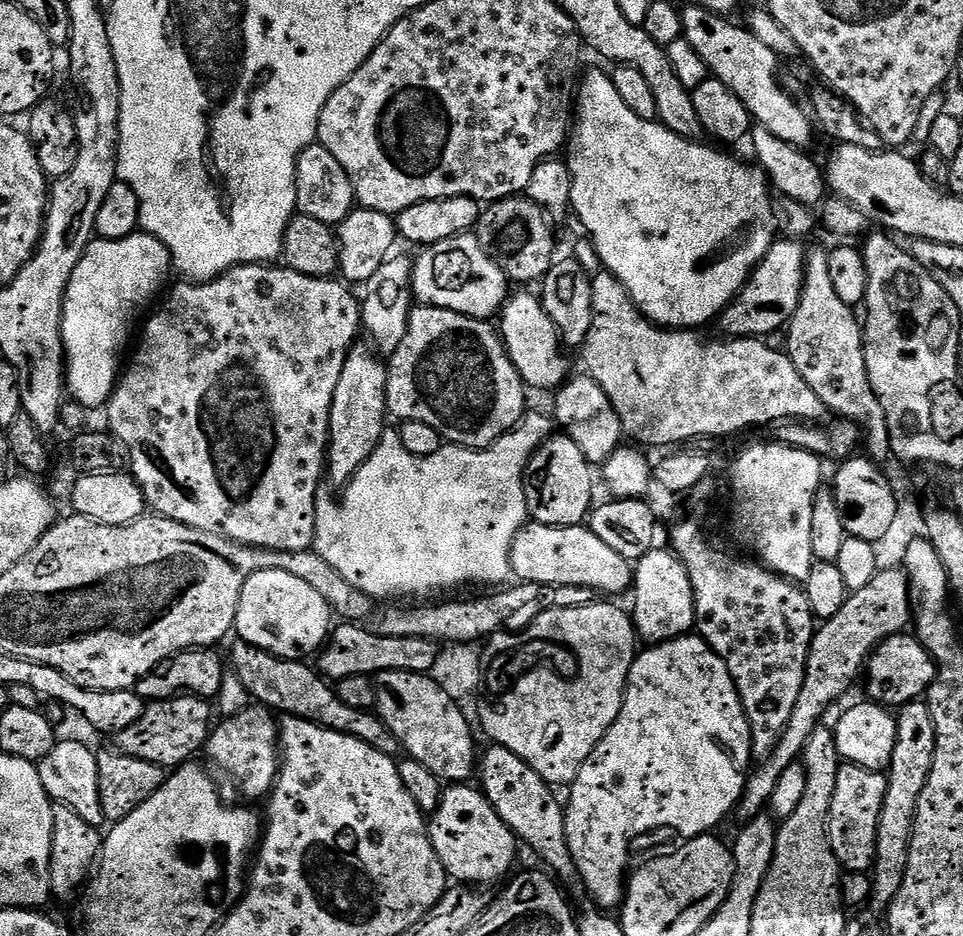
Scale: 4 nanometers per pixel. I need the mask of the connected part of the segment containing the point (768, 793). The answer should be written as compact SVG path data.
M881 567L862 590L851 593L848 601L834 614L834 618L823 621L813 631L812 645L808 651L806 674L802 682L802 690L798 694L798 702L794 702L794 714L790 714L790 722L784 727L780 735L778 746L759 765L760 769L749 775L744 786L744 795L740 797L738 816L747 822L763 813L771 805L772 795L778 786L778 778L782 778L782 770L786 766L797 763L803 757L804 747L814 734L814 730L821 727L824 711L835 700L840 700L852 688L856 679L861 679L865 671L869 656L876 651L876 647L889 640L891 636L901 635L904 628L909 627L912 620L912 599L908 589L908 575L903 567Z

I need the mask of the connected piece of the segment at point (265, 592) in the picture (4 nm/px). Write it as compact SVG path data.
M262 570L246 578L246 586L242 586L242 598L238 602L238 614L236 615L235 635L255 648L266 650L275 656L281 656L287 660L304 660L308 655L319 653L323 649L330 633L333 631L334 610L314 590L314 586L302 582L302 578L294 578L294 574L286 574L286 570Z

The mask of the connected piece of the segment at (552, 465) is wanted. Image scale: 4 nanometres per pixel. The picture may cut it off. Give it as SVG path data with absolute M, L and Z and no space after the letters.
M553 434L540 445L540 449L530 458L528 467L524 469L524 493L528 515L535 523L549 524L555 528L571 528L580 526L589 519L592 500L593 465L589 464L586 454L574 446L570 437L563 434Z

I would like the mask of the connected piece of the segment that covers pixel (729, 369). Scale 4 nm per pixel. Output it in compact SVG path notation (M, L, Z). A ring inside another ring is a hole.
M600 270L600 273L595 273L592 276L592 325L590 326L590 334L586 334L586 342L582 346L582 353L584 352L583 371L592 376L594 382L598 382L598 386L602 386L602 390L606 390L606 398L610 398L610 402L624 427L624 435L629 441L637 440L637 442L632 442L640 446L649 444L652 448L664 448L667 444L680 446L683 445L680 444L683 440L696 440L699 436L732 436L735 432L746 431L747 428L760 428L763 424L774 423L773 425L775 425L777 422L820 422L829 415L828 408L822 402L822 398L818 398L818 394L814 394L814 390L810 390L810 386L806 386L802 374L798 374L798 366L794 366L794 362L788 357L787 351L771 348L768 343L760 338L707 340L706 337L700 335L704 334L696 330L669 330L647 320L630 298L628 291L622 286L622 282L618 282L618 278L613 272Z

